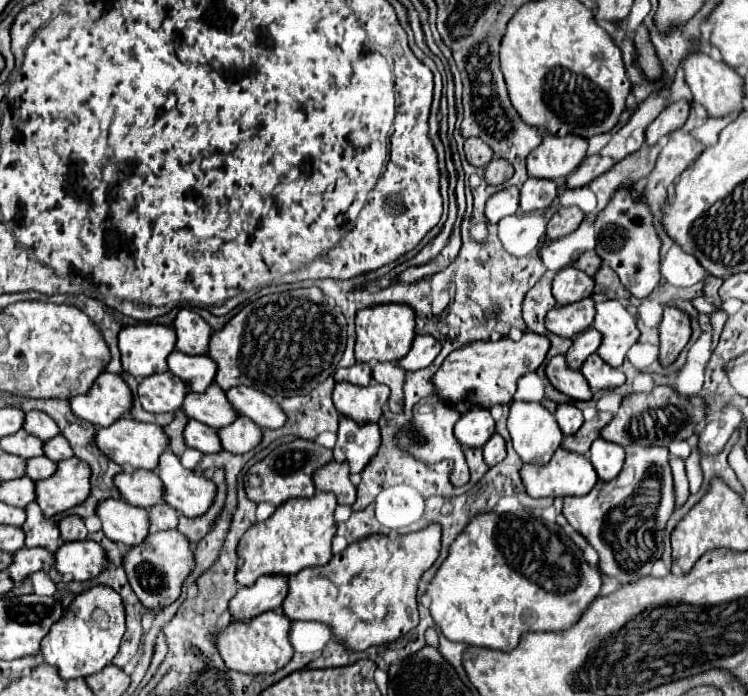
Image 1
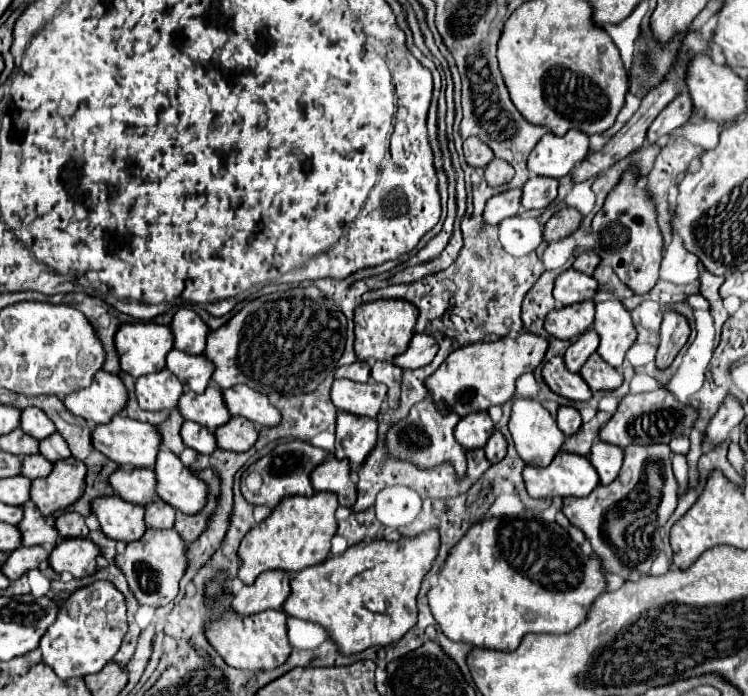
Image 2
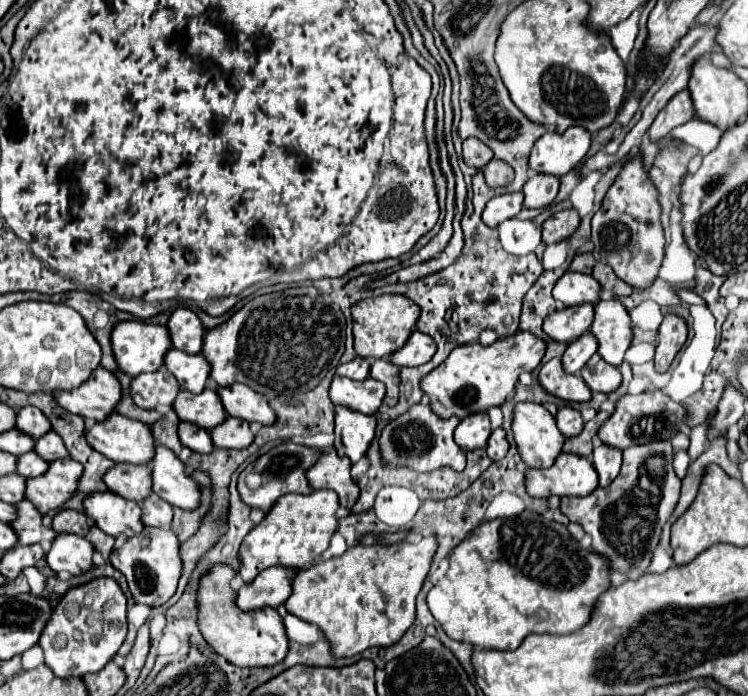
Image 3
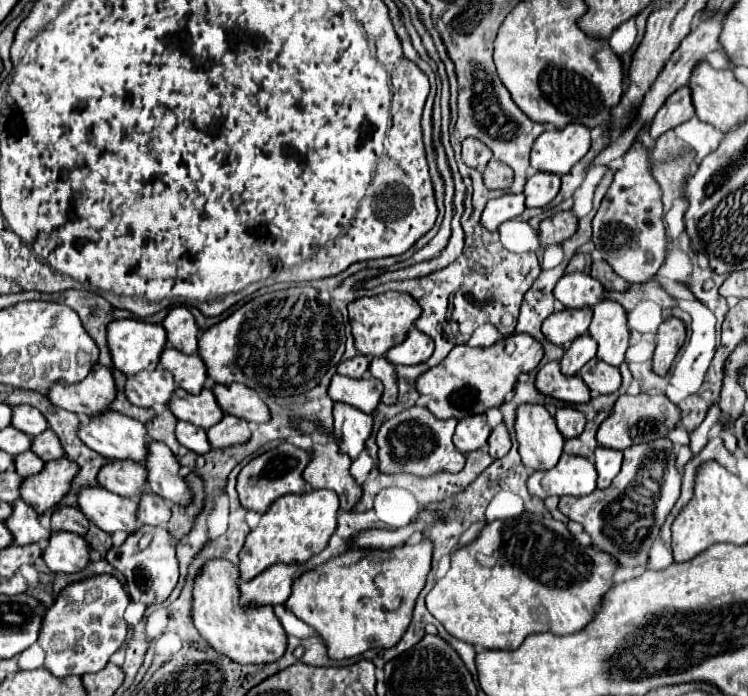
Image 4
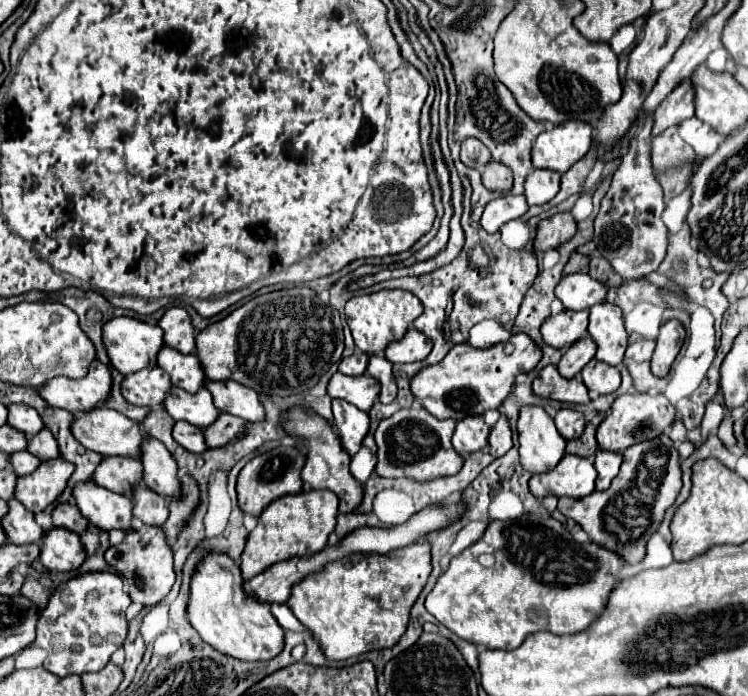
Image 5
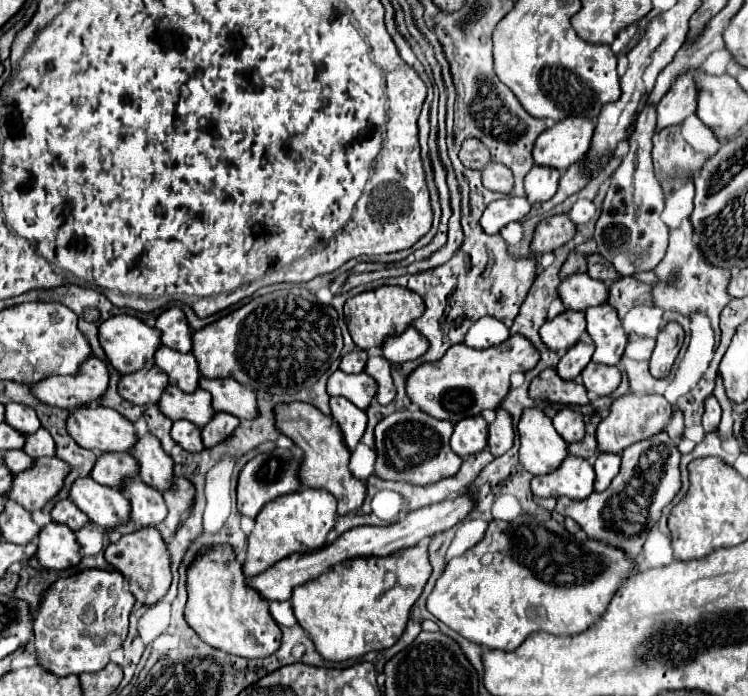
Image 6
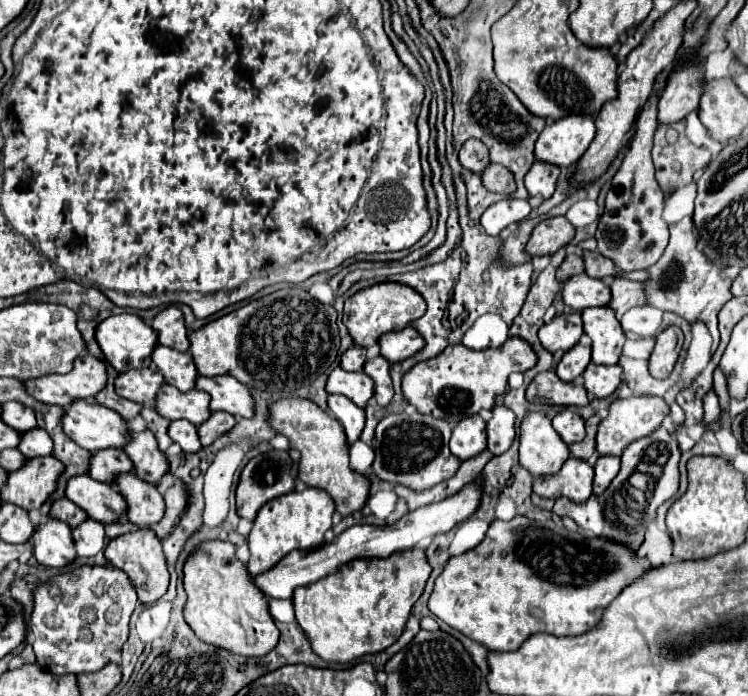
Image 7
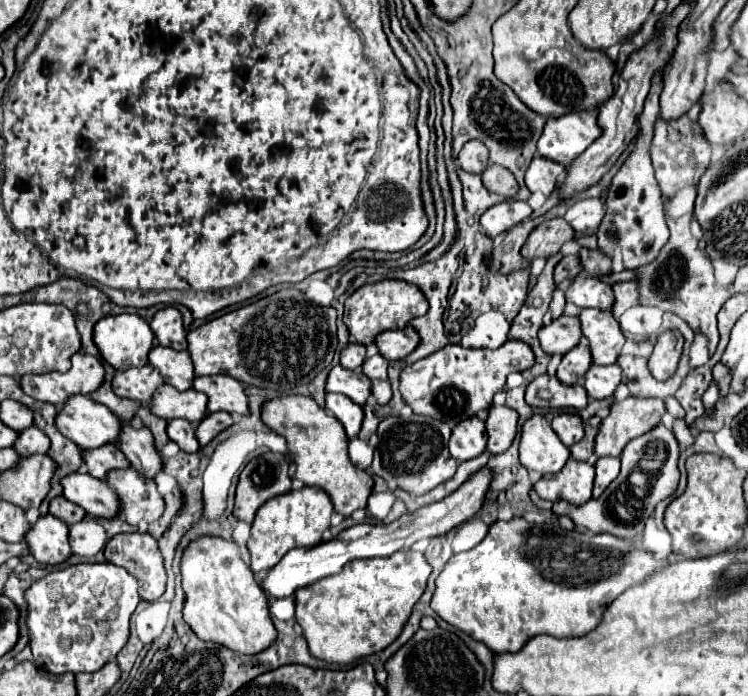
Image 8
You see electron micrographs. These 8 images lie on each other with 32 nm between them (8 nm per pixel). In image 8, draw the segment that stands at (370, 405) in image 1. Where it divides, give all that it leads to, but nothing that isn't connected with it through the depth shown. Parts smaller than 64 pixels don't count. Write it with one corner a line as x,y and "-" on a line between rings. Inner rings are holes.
338,364
328,374
326,392
344,394
352,402
356,402
358,406
364,406
370,396
370,378
366,378
360,368
352,372
352,370
346,370

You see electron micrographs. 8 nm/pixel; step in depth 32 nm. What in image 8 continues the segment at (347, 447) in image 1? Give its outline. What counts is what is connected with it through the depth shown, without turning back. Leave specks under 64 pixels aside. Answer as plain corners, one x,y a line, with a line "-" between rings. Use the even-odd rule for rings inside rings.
326,394
326,410
342,422
346,436
350,440
358,436
358,432
362,428
362,420
364,420
362,406
350,402
350,398
346,398
342,394

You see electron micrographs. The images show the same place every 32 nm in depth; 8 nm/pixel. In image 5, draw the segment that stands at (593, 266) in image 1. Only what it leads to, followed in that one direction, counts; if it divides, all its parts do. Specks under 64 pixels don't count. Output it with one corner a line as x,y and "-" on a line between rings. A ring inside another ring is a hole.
574,252
564,268
564,274
574,274
576,270
578,272
586,272
588,270
588,264
590,264
590,256
584,256
584,254
578,254

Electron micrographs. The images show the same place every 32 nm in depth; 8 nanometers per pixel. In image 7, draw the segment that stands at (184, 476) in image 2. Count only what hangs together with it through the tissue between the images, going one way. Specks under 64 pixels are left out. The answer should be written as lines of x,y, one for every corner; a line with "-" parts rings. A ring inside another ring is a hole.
150,430
142,434
132,432
132,442
124,450
132,458
138,478
142,478
144,482
158,486
170,470
170,462
166,454
158,448
158,442

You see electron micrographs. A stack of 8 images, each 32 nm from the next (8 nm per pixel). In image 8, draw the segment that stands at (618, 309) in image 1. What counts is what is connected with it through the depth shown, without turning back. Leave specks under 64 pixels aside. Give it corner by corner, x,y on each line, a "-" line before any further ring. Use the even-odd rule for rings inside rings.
584,308
580,312
580,322
584,336
590,340
594,364
614,364
624,346
624,334
612,316
612,310

